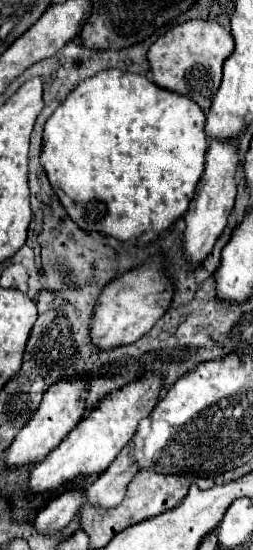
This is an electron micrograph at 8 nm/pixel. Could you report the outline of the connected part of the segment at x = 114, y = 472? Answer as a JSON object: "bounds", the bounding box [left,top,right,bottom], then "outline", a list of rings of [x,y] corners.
{"bounds":[85,443,139,509],"outline":[[[131,443],[117,455],[117,459],[109,465],[109,469],[105,473],[101,473],[101,477],[91,483],[85,489],[87,495],[87,503],[89,505],[97,505],[101,509],[109,509],[115,507],[123,501],[125,491],[131,483],[131,479],[139,473],[139,465],[133,461],[131,455]]]}

